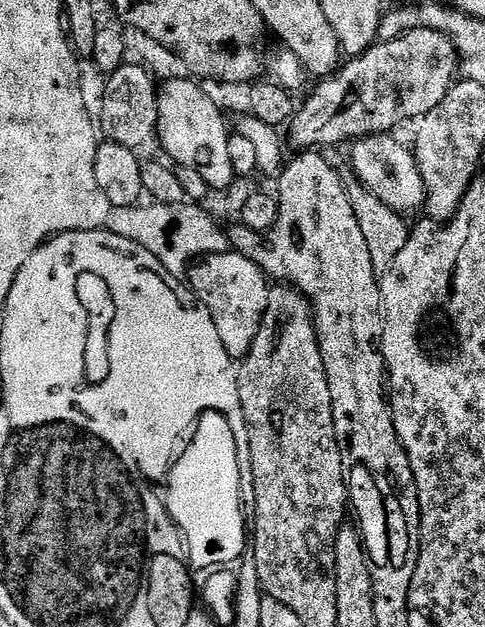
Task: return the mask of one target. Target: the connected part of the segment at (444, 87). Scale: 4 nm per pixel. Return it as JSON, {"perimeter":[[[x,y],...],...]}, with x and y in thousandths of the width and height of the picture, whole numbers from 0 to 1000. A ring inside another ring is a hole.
{"perimeter":[[[847,48],[806,69],[781,67],[746,91],[726,91],[720,102],[724,105],[689,120],[693,124],[664,132],[674,144],[691,144],[691,163],[682,163],[682,169],[691,169],[691,182],[699,182],[699,201],[691,201],[691,188],[674,188],[682,236],[691,236],[691,220],[709,220],[722,228],[715,214],[728,214],[736,223],[761,222],[757,207],[806,214],[821,209],[829,195],[854,196],[874,188],[918,159],[948,116],[946,85],[930,62],[893,48]],[[755,97],[773,105],[757,105]]]}

